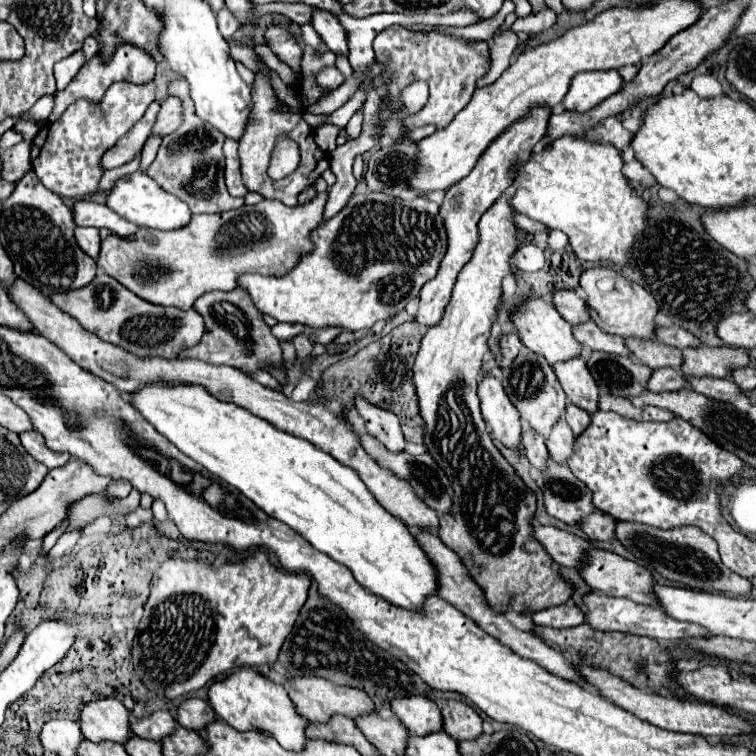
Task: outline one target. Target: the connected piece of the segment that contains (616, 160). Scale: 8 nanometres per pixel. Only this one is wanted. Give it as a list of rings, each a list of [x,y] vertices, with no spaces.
[[[561,136],[543,150],[533,150],[527,162],[515,168],[515,192],[511,206],[545,224],[549,230],[563,230],[575,254],[585,262],[611,260],[627,264],[633,242],[647,228],[647,202],[633,194],[621,172],[623,160],[611,144],[595,144],[583,136]]]

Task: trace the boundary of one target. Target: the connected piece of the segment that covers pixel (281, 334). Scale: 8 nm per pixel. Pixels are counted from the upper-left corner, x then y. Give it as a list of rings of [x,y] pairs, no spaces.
[[[279,322],[271,328],[271,334],[277,338],[277,340],[291,340],[295,338],[299,332],[303,330],[303,324],[285,324],[285,322]]]

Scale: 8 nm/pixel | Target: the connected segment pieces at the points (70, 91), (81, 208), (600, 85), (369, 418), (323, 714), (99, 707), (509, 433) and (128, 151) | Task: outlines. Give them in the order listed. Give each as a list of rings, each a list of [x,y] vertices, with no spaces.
[[[129,44],[127,46],[119,46],[117,48],[117,52],[115,52],[115,56],[111,58],[111,60],[99,60],[99,54],[95,54],[95,58],[87,64],[87,66],[83,66],[81,70],[79,70],[79,74],[75,76],[75,80],[63,90],[63,92],[55,92],[53,96],[55,96],[55,106],[53,106],[53,110],[51,110],[51,114],[49,114],[49,122],[55,122],[55,120],[59,120],[61,118],[61,114],[73,104],[73,102],[77,102],[77,100],[81,100],[81,98],[85,98],[85,100],[89,100],[89,102],[93,102],[93,104],[99,104],[101,102],[101,98],[103,98],[103,94],[107,92],[107,88],[111,86],[111,84],[115,84],[115,82],[131,82],[131,84],[145,84],[145,82],[151,82],[153,80],[153,76],[155,76],[155,62],[151,60],[151,56],[147,56],[147,52],[143,52],[143,50],[139,50],[139,48],[131,48]]]
[[[79,200],[79,202],[75,202],[73,216],[75,216],[75,224],[77,226],[107,228],[107,230],[111,230],[113,234],[117,234],[121,238],[135,236],[141,230],[141,226],[125,220],[123,216],[113,212],[109,206],[97,204],[93,200]]]
[[[617,70],[603,72],[579,72],[563,98],[563,108],[569,112],[587,112],[595,108],[605,98],[613,96],[621,86],[621,76]]]
[[[357,398],[357,410],[359,410],[361,418],[365,420],[367,432],[371,436],[375,436],[389,452],[403,452],[405,450],[405,438],[401,432],[401,424],[393,412],[375,408],[359,398]]]
[[[295,676],[289,682],[287,690],[297,714],[309,722],[327,722],[335,714],[357,718],[363,714],[371,714],[375,710],[375,706],[371,704],[371,700],[367,700],[367,696],[363,696],[363,692],[355,692],[355,688],[339,686],[319,676]]]
[[[97,698],[79,708],[81,734],[87,740],[111,740],[125,744],[131,736],[129,712],[117,698]]]
[[[483,376],[479,382],[479,398],[481,398],[481,414],[483,420],[491,428],[491,436],[501,440],[509,448],[519,448],[519,412],[505,396],[501,382],[493,376]]]
[[[153,102],[147,112],[143,114],[143,118],[123,136],[119,138],[119,142],[109,148],[103,158],[101,158],[101,168],[111,170],[117,166],[123,166],[125,162],[131,162],[143,148],[143,144],[147,142],[147,134],[151,132],[153,124],[155,124],[155,116],[159,112],[159,102]]]

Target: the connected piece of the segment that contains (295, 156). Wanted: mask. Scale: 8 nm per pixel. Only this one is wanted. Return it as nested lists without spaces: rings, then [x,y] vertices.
[[[282,136],[277,142],[277,148],[273,152],[273,160],[269,166],[269,174],[273,180],[279,180],[287,174],[291,174],[299,166],[299,148],[289,137]]]

